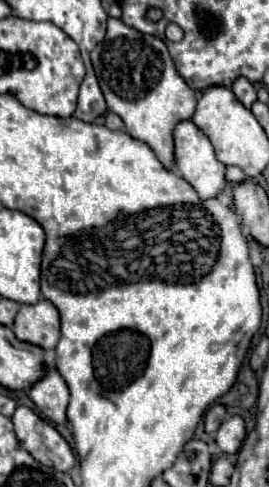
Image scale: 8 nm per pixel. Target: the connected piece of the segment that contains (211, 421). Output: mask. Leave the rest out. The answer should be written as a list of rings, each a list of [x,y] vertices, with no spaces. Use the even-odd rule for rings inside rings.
[[[213,404],[213,406],[207,410],[207,414],[205,414],[205,430],[207,430],[207,432],[215,432],[215,430],[221,426],[225,414],[227,414],[227,410],[225,410],[223,404]]]

